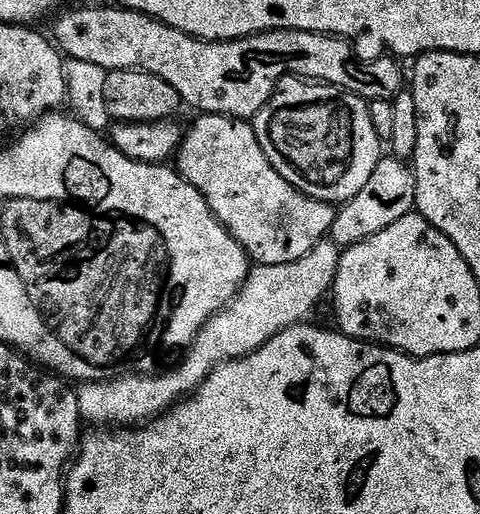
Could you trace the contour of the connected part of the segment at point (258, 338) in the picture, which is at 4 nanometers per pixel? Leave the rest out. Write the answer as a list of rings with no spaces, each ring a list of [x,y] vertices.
[[[330,238],[321,241],[305,258],[288,264],[260,264],[252,267],[247,273],[247,281],[239,289],[227,307],[223,308],[212,320],[197,334],[197,338],[186,349],[183,361],[172,372],[160,371],[158,374],[124,374],[116,376],[114,380],[97,380],[87,382],[78,389],[79,415],[91,426],[139,426],[150,422],[157,416],[162,416],[168,408],[174,408],[184,398],[191,395],[195,389],[200,388],[205,378],[218,366],[227,360],[240,360],[257,351],[265,342],[269,342],[286,328],[306,321],[307,316],[314,310],[315,304],[323,300],[323,295],[330,293],[335,286],[337,270],[339,269],[340,249]]]

